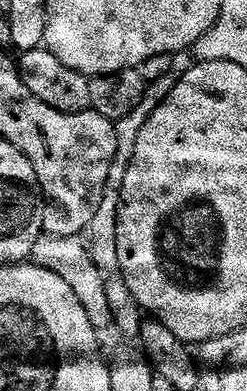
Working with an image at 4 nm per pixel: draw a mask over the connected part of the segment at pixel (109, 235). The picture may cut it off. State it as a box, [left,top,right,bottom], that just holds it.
[34,51,194,338]

